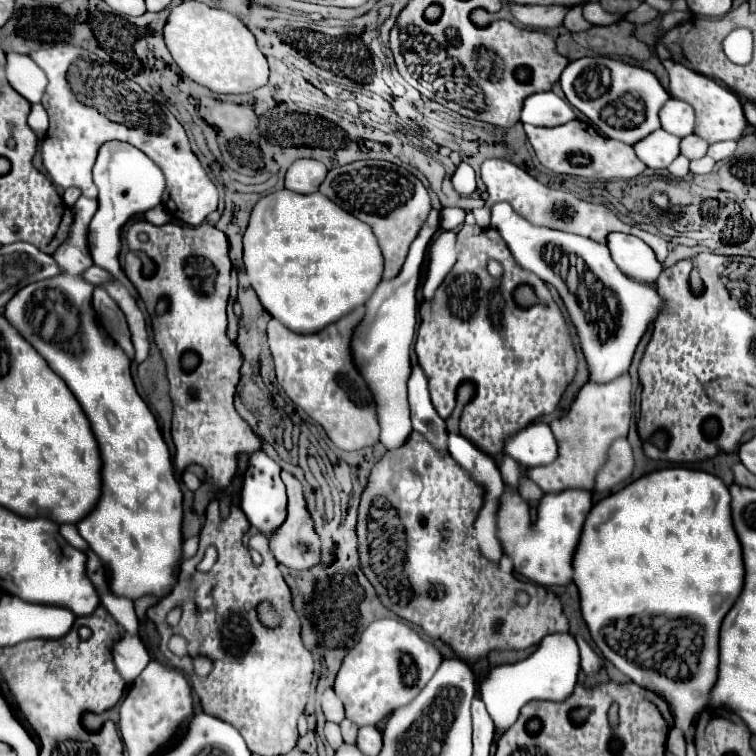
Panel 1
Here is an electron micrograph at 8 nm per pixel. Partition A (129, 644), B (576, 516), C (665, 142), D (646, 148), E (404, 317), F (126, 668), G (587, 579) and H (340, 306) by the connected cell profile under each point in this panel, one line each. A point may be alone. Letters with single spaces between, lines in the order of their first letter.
A F
B
C D
E
G
H

